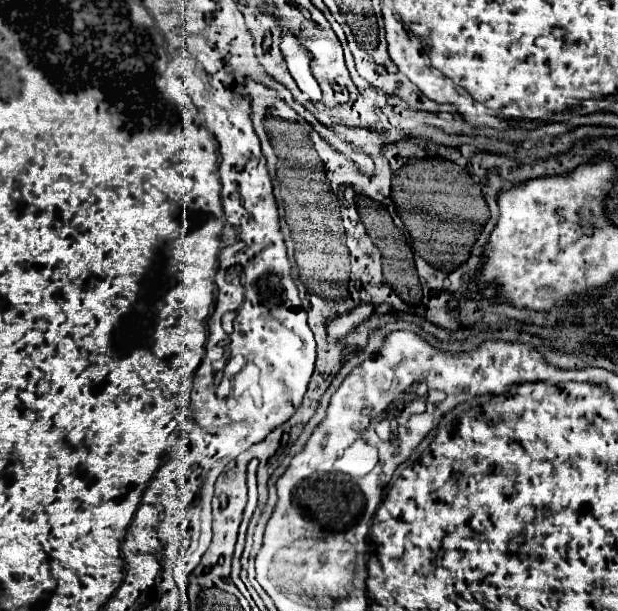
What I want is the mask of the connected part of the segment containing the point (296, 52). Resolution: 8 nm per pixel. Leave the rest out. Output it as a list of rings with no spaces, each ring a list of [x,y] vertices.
[[[291,33],[283,35],[281,51],[285,55],[289,73],[297,81],[297,87],[301,89],[301,93],[305,93],[313,105],[319,105],[321,103],[321,89],[309,71],[309,51]]]

